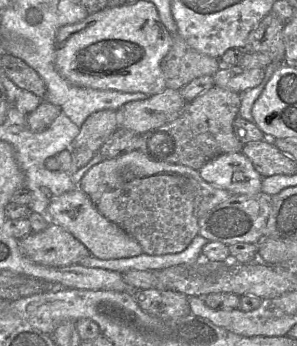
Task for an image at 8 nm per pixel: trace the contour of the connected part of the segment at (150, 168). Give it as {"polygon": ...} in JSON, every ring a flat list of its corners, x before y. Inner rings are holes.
{"polygon":[[139,149,117,158,103,159,86,172,78,188,90,198,103,217,133,237,143,253,149,255,185,250,199,234,200,218,233,195,205,182,197,170,154,161]]}

